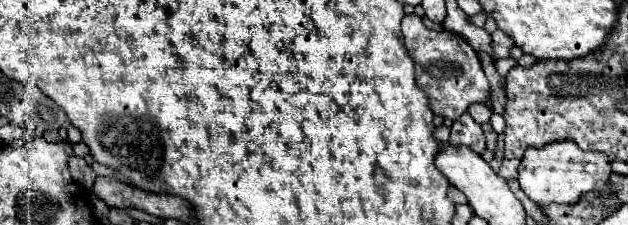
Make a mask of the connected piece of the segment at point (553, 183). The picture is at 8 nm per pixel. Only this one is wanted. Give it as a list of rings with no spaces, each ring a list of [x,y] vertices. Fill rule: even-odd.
[[[554,141],[544,147],[526,149],[518,167],[518,181],[522,191],[538,205],[550,203],[572,205],[580,201],[584,193],[594,189],[598,181],[606,181],[610,173],[612,169],[606,153],[582,151],[578,145],[574,145],[574,141]]]

